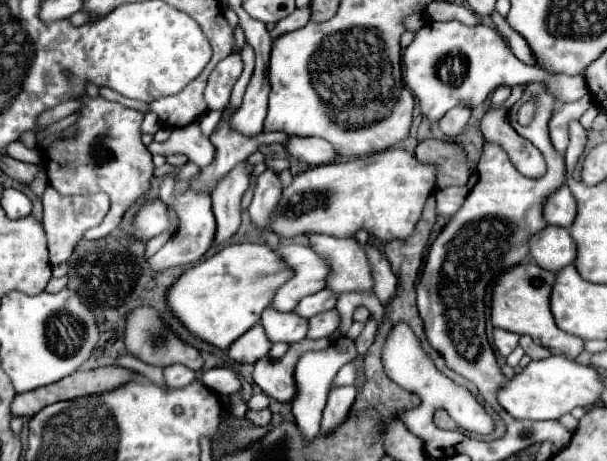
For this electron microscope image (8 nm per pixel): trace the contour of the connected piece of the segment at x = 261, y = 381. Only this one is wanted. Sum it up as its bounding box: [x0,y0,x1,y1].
[253,338,332,403]

